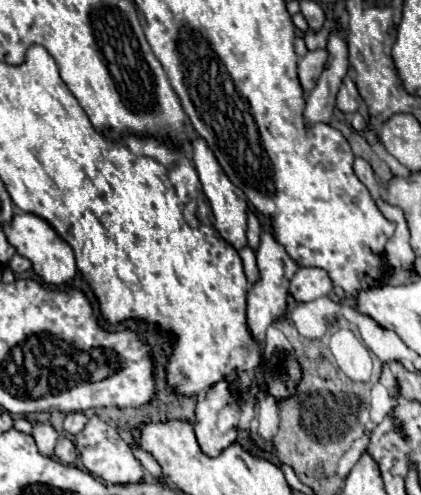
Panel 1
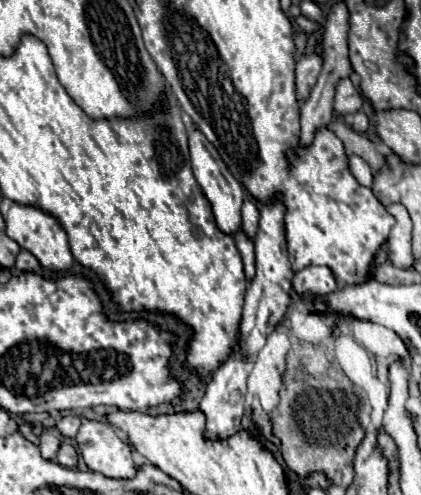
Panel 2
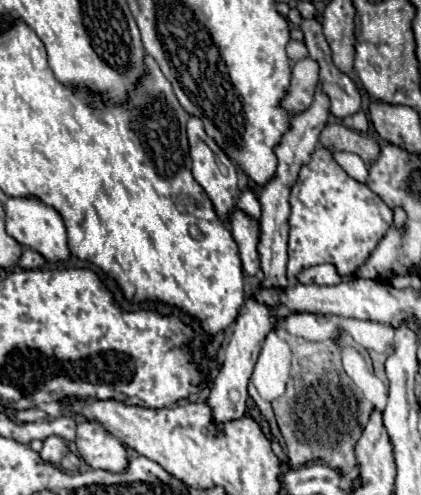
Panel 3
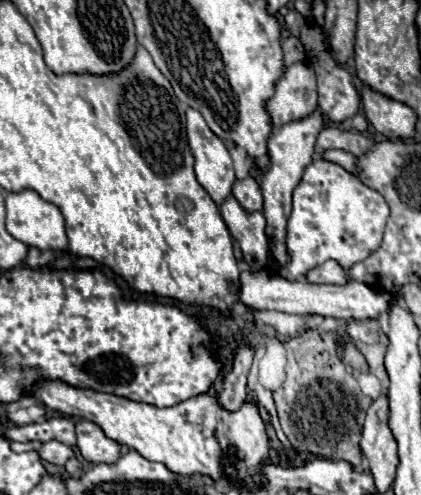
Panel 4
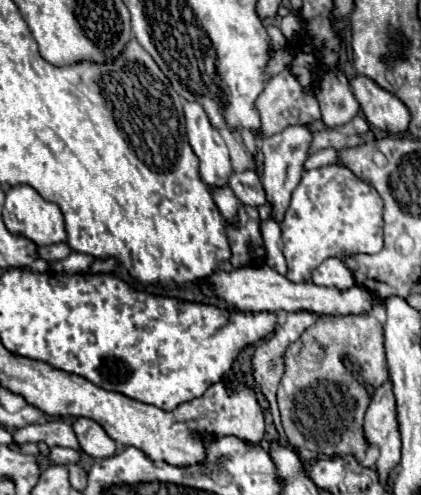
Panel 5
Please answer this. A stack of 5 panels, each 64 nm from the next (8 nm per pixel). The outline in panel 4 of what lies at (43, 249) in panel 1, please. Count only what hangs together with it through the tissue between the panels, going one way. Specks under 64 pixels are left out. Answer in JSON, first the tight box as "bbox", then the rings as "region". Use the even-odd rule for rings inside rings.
{"bbox":[6,190,68,250],"region":[[[34,190],[6,194],[6,230],[16,240],[28,246],[36,246],[40,250],[66,250],[68,248],[62,212],[54,204],[42,200]]]}

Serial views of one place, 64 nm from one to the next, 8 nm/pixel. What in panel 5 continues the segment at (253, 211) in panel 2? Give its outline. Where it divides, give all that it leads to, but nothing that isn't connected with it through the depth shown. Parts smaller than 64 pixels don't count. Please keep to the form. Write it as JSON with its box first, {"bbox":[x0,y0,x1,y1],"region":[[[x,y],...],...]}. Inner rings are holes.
{"bbox":[228,170,266,206],"region":[[[242,170],[242,172],[232,172],[228,178],[228,186],[234,190],[236,198],[242,204],[252,204],[252,206],[262,206],[266,202],[264,186],[260,182],[260,176],[254,170]]]}

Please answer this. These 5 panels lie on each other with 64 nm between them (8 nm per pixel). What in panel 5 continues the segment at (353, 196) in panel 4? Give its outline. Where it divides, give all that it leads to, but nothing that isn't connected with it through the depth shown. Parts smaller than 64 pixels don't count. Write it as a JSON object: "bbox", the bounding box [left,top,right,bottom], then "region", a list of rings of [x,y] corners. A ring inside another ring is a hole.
{"bbox":[282,166,382,282],"region":[[[322,166],[308,170],[294,188],[290,206],[282,220],[282,250],[288,262],[290,282],[308,282],[310,272],[326,258],[380,252],[382,248],[382,200],[376,190],[354,176],[350,168]]]}

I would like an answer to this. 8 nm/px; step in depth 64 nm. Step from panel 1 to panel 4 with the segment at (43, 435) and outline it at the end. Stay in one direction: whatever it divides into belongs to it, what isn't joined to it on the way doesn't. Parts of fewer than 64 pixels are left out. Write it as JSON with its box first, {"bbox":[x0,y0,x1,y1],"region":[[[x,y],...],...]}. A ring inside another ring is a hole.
{"bbox":[38,440,74,466],"region":[[[56,440],[42,444],[42,447],[38,450],[38,454],[42,456],[44,460],[48,460],[50,464],[56,464],[56,466],[64,466],[66,460],[70,460],[70,458],[74,456],[74,452],[72,452],[70,446],[60,444],[60,442],[56,442]]]}

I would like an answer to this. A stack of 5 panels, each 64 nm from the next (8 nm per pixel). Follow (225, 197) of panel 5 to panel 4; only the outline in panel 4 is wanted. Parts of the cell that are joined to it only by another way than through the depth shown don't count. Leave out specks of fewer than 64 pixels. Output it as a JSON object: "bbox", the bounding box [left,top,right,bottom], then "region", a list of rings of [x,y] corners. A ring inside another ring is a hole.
{"bbox":[220,194,268,270],"region":[[[230,194],[220,204],[222,218],[232,234],[232,238],[242,248],[244,262],[252,270],[260,270],[266,266],[268,256],[268,238],[266,238],[266,218],[264,212],[244,212],[242,206],[236,202],[236,198]]]}

